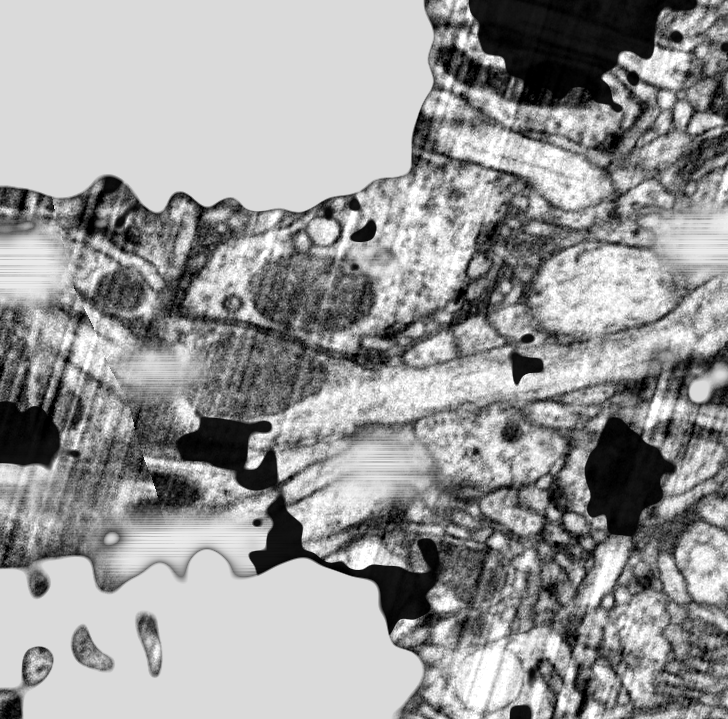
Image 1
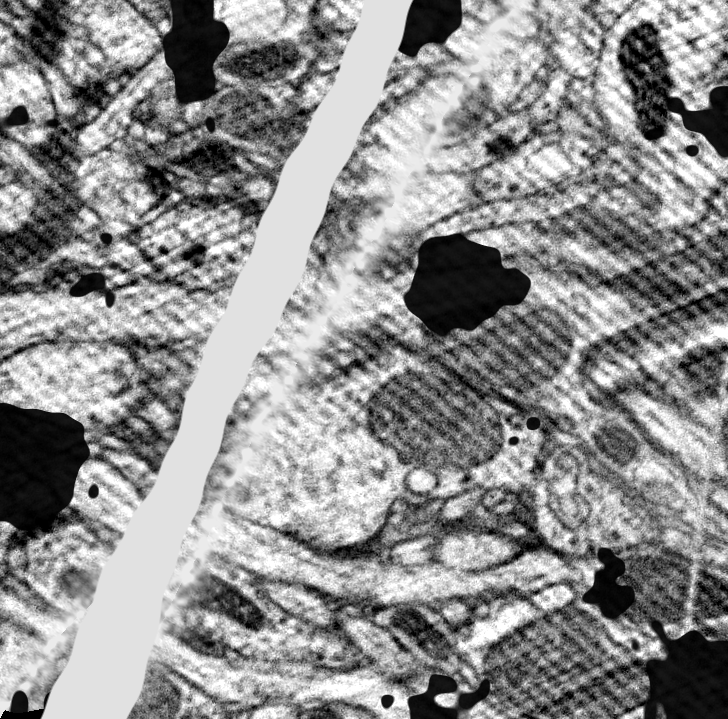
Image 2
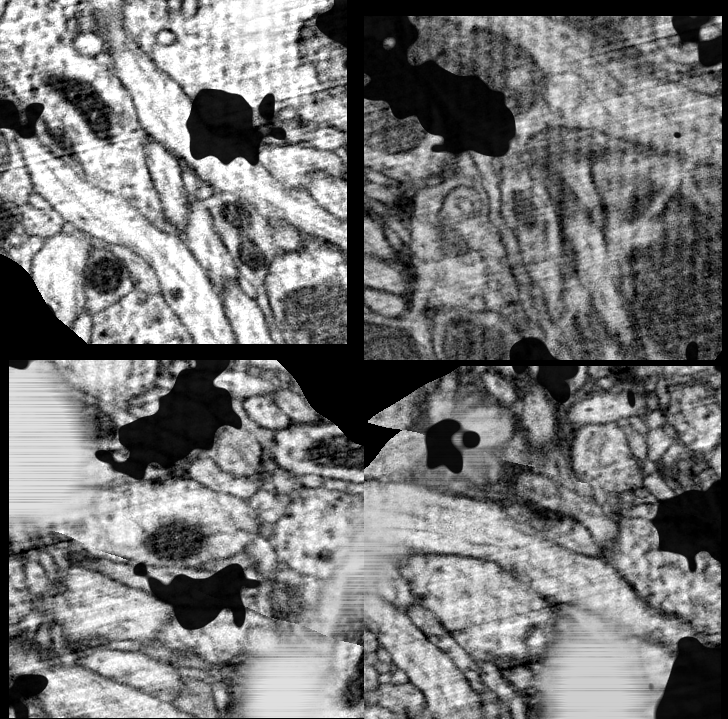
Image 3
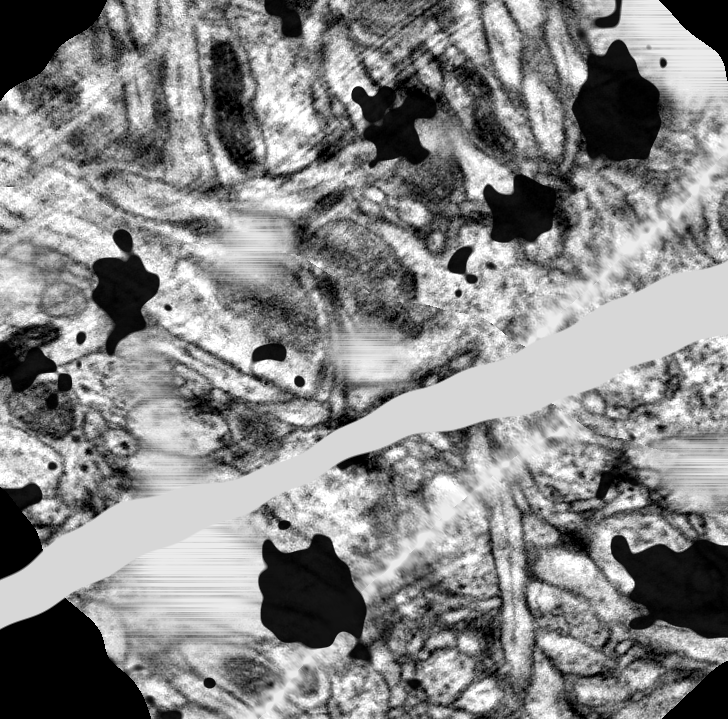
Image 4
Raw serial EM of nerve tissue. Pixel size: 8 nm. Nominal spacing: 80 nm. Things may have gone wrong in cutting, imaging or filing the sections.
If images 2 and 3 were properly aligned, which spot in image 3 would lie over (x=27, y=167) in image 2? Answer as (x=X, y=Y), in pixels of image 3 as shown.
(x=536, y=397)

